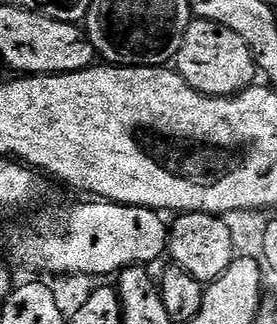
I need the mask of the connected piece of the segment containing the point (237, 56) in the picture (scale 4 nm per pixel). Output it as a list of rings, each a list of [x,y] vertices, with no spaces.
[[[192,19],[187,29],[181,33],[178,48],[174,67],[185,78],[185,82],[189,82],[189,86],[205,96],[234,95],[248,87],[254,81],[251,79],[257,76],[255,58],[249,46],[245,46],[245,38],[241,38],[241,34],[233,34],[233,30],[224,24]]]

